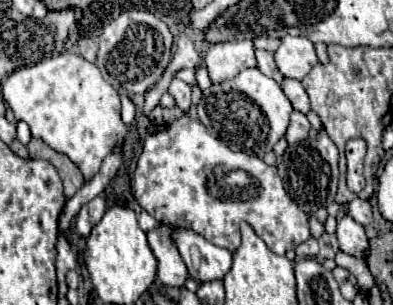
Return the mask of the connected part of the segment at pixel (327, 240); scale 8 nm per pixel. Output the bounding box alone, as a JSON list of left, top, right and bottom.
[318,233,338,261]

